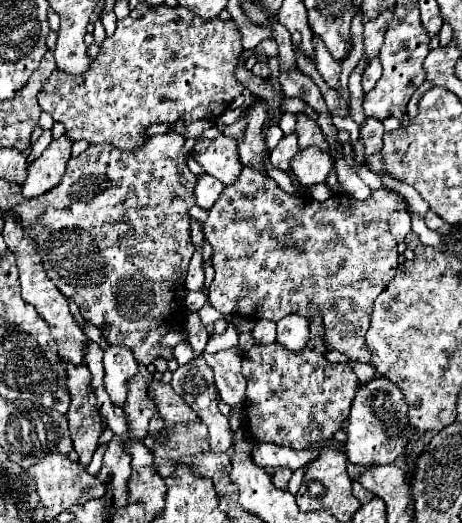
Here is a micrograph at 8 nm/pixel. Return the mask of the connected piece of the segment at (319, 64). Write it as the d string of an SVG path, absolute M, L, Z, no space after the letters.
M313 36L313 64L317 68L317 72L323 76L323 80L327 82L329 88L337 88L339 86L339 74L341 74L341 62L337 62L325 48L325 44L321 44L321 40L317 40L317 36Z

